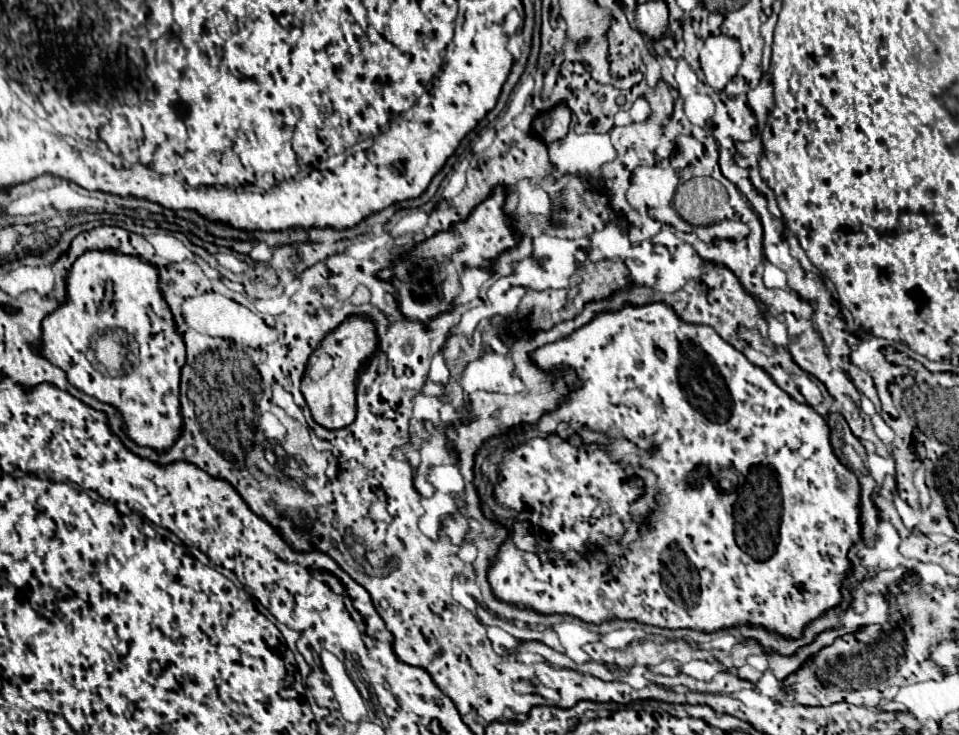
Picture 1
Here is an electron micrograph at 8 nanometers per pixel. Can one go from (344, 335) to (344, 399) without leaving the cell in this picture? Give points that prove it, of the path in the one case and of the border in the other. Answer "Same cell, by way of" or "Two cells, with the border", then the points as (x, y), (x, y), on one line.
Same cell, by way of (353, 335)

